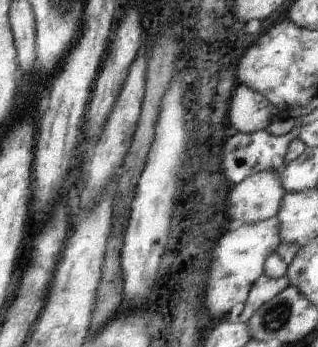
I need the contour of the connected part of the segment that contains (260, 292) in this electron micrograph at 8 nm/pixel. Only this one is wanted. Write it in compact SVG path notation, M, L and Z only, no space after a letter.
M265 274L261 275L249 291L238 322L247 323L255 310L261 308L266 302L269 302L274 296L277 296L277 294L289 286L290 284L286 276L272 279Z

